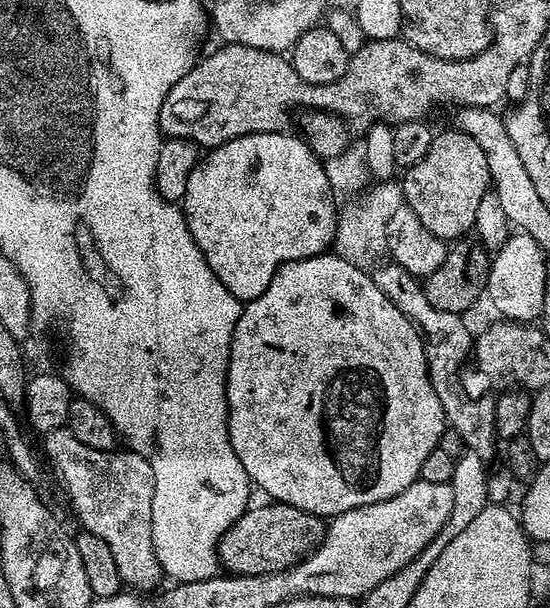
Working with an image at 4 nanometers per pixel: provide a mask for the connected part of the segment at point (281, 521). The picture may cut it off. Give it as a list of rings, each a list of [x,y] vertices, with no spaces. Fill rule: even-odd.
[[[275,500],[267,503],[269,506],[256,506],[245,510],[244,514],[220,538],[216,546],[216,555],[220,558],[220,565],[230,574],[273,574],[297,566],[307,554],[319,546],[324,539],[326,529],[325,519],[319,514],[311,514],[302,508],[294,508],[285,502]]]

